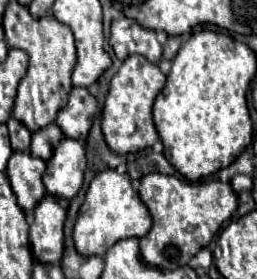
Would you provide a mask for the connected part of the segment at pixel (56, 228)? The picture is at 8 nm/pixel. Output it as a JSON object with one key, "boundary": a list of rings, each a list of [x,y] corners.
{"boundary":[[[45,194],[33,210],[31,248],[37,262],[59,262],[63,254],[65,208],[57,196]]]}

